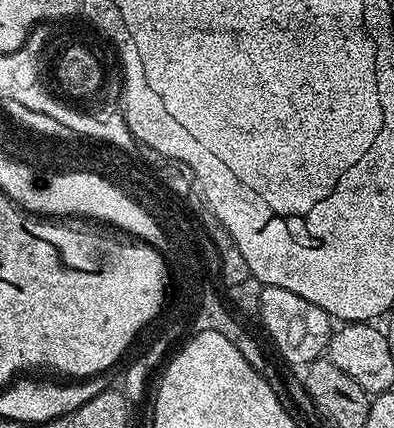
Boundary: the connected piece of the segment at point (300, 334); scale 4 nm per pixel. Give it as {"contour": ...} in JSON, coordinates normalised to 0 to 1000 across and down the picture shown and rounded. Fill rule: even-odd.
{"contour":[[[668,668],[660,685],[660,750],[680,776],[701,815],[734,843],[741,857],[766,848],[787,848],[797,839],[825,832],[832,794],[843,790],[845,743],[832,738],[817,717],[797,717],[787,699],[766,699],[766,689],[746,689],[746,680],[726,680],[726,671]]]}

